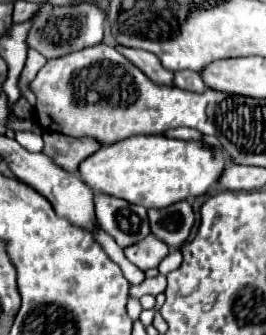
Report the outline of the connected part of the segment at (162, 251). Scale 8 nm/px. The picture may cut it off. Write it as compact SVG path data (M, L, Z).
M155 236L145 238L145 242L137 242L137 246L125 248L125 256L129 258L129 262L133 262L143 272L149 268L157 268L167 254L169 254L169 246L165 246L165 242L161 242Z

